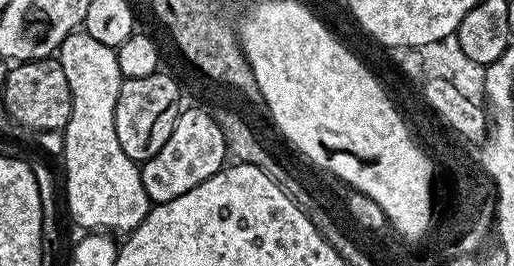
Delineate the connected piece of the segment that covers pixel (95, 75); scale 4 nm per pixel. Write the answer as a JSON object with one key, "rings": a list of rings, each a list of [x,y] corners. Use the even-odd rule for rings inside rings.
{"rings":[[[82,29],[72,31],[59,46],[57,58],[65,69],[65,81],[71,94],[71,116],[61,134],[61,162],[67,170],[65,207],[91,233],[130,233],[145,221],[153,204],[141,181],[141,167],[121,149],[117,141],[117,97],[121,93],[123,74],[117,65],[116,48],[101,45]]]}

